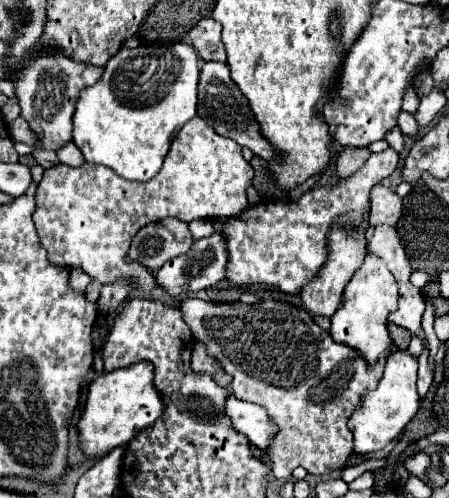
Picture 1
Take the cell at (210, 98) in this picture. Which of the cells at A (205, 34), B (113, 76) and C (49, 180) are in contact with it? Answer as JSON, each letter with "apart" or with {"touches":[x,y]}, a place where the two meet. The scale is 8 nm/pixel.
{"A":{"touches":[216,60]},"B":{"touches":[197,91]},"C":{"touches":[217,132]}}

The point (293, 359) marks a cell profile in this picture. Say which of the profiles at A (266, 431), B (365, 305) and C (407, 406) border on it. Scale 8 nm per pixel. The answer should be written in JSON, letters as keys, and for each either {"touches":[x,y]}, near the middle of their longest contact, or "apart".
{"A":{"touches":[264,410]},"B":{"touches":[356,348]},"C":{"touches":[360,405]}}

